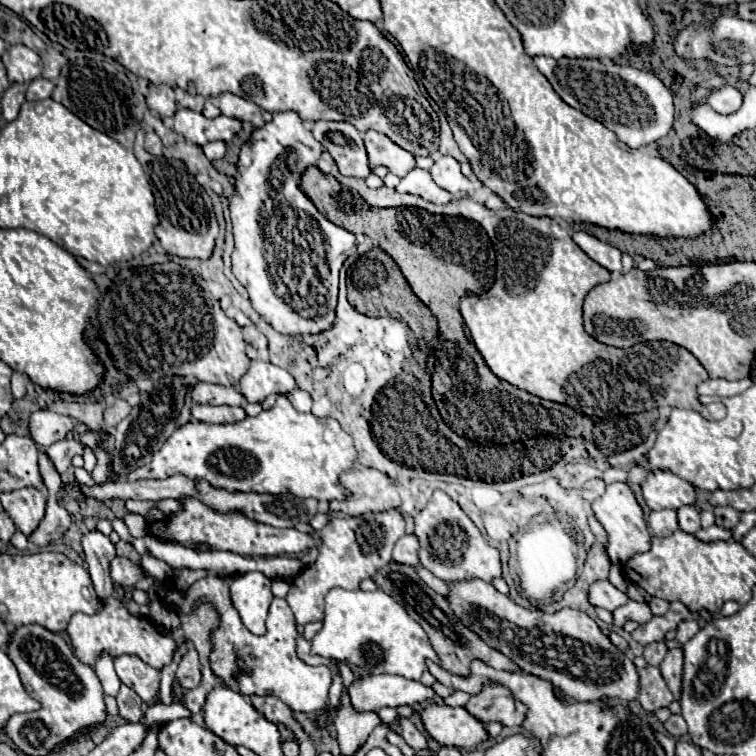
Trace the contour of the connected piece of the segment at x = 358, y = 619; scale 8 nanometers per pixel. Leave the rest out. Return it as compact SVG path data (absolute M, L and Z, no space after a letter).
M334 588L328 592L322 630L314 634L310 654L344 662L356 676L398 674L408 680L420 680L426 670L426 658L438 658L436 652L432 652L422 626L380 588L374 592Z

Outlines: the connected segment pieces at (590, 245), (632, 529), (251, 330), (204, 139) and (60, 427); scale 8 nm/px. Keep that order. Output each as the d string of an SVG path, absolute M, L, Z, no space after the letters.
M574 232L574 242L594 260L598 262L600 266L608 268L610 272L618 272L622 268L622 252L606 242L600 242L598 238L594 238L592 234L586 234L586 232Z
M624 482L608 484L606 492L592 502L592 510L594 510L596 520L604 526L604 530L610 536L606 552L608 552L612 564L620 566L620 564L624 564L624 560L628 560L628 556L632 556L636 552L646 552L650 548L650 532L646 528L642 508L636 502L634 492L628 488L628 484L624 484Z
M254 324L244 326L244 328L242 328L242 332L244 332L244 340L246 340L248 344L252 344L252 346L254 346L254 348L258 348L258 350L266 348L266 338L256 330L256 326L254 326Z
M178 110L174 114L174 130L186 138L186 142L204 146L214 140L232 140L234 134L238 134L242 128L240 120L232 120L226 116L216 116L216 118L206 118L200 112L192 110Z
M38 410L30 416L28 422L30 422L28 426L30 426L32 440L36 444L48 448L50 444L54 444L58 440L64 440L66 432L72 432L72 428L78 420L50 412L50 410Z

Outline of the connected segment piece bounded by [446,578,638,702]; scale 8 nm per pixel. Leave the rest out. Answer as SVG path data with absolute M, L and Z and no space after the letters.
M470 578L470 580L460 580L460 582L450 582L450 592L446 596L452 612L456 618L470 628L474 634L478 634L490 648L502 652L508 656L514 664L518 664L524 672L532 672L536 676L544 676L546 680L552 680L558 690L562 690L568 698L572 700L600 700L608 696L610 700L622 700L630 702L638 696L638 672L634 662L618 650L608 636L602 634L598 624L584 612L572 610L572 608L562 608L554 614L544 614L540 610L526 610L518 606L512 598L506 594L500 594L490 582L484 582L480 578Z

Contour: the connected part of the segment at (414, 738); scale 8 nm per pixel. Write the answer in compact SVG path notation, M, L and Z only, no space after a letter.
M408 718L398 720L398 722L400 722L400 726L402 726L402 738L406 740L408 746L412 746L414 750L422 750L422 748L426 748L426 738L416 730L416 726L414 726Z

